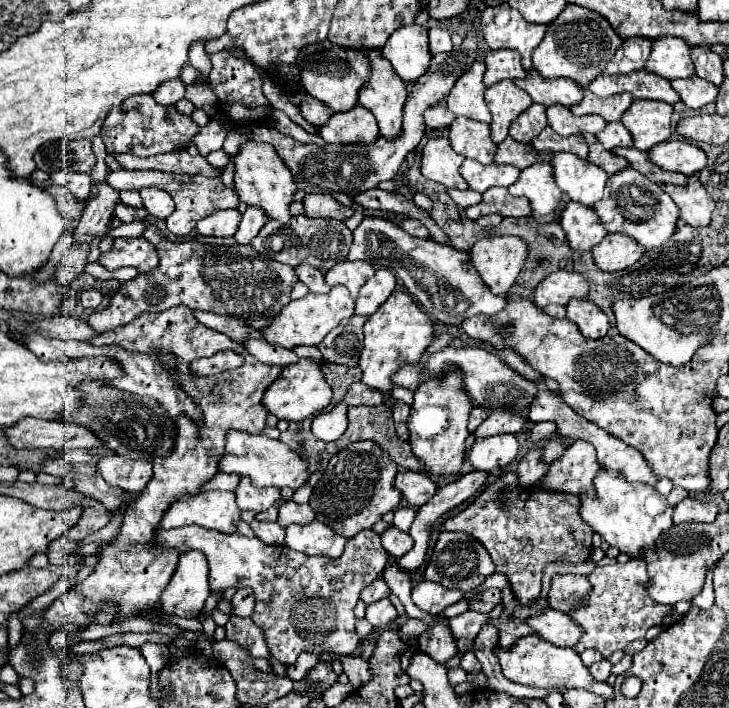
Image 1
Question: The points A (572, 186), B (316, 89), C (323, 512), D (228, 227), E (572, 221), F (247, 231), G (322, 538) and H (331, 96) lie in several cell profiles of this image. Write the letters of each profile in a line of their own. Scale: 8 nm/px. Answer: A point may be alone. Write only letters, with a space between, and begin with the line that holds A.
A
B H
C
D
E
F
G

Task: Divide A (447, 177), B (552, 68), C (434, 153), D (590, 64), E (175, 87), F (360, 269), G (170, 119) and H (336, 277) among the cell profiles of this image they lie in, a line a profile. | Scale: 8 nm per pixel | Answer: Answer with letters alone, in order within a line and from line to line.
A C
B D
E
F H
G

